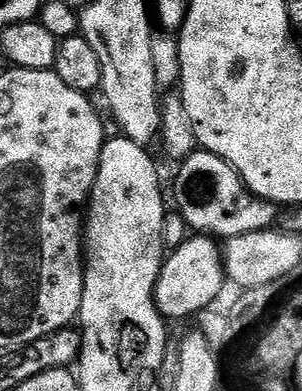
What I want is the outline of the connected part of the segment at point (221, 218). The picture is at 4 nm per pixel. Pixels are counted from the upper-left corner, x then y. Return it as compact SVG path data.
M194 150L185 157L184 160L180 161L176 165L177 173L173 176L173 200L175 203L176 211L180 212L181 216L184 218L185 223L189 225L190 229L197 234L208 234L214 238L228 238L230 236L238 236L239 234L245 234L247 232L263 232L274 227L273 219L276 218L277 212L279 212L278 205L275 205L270 200L264 200L258 196L253 195L252 190L246 186L246 184L241 180L241 176L235 171L233 167L226 162L224 155L215 153L213 150L201 150L205 152L200 152L200 150Z

